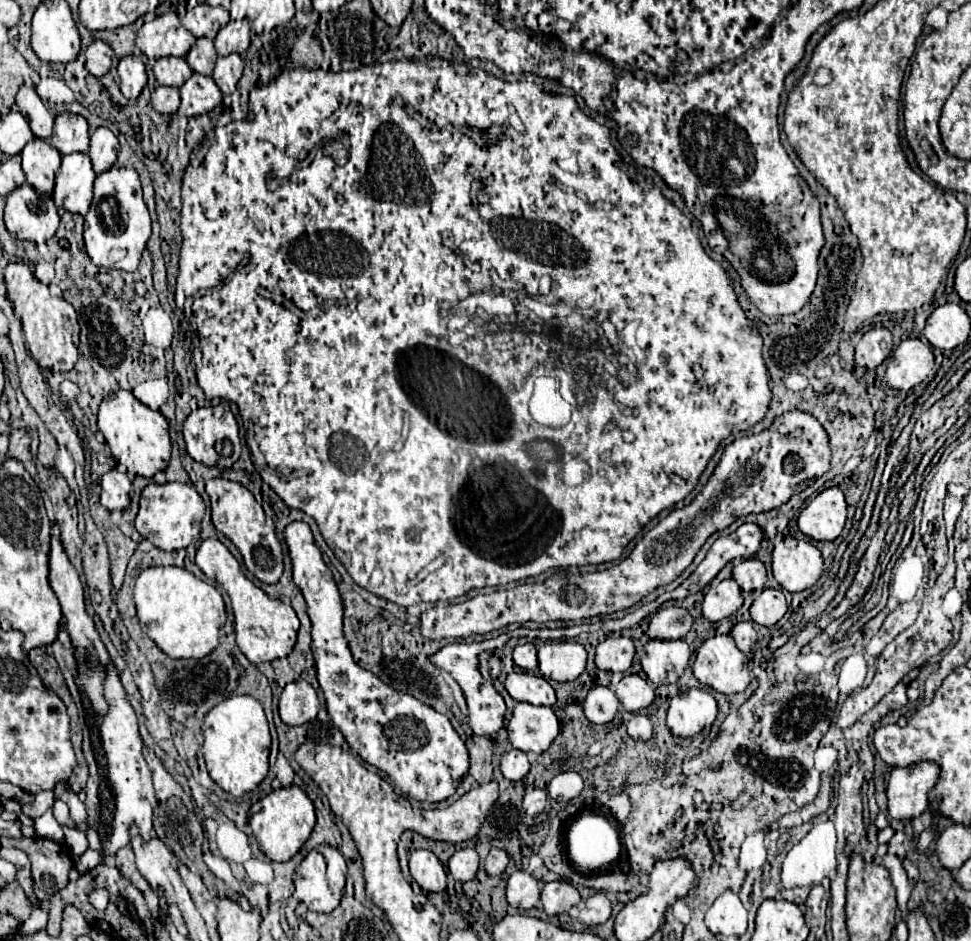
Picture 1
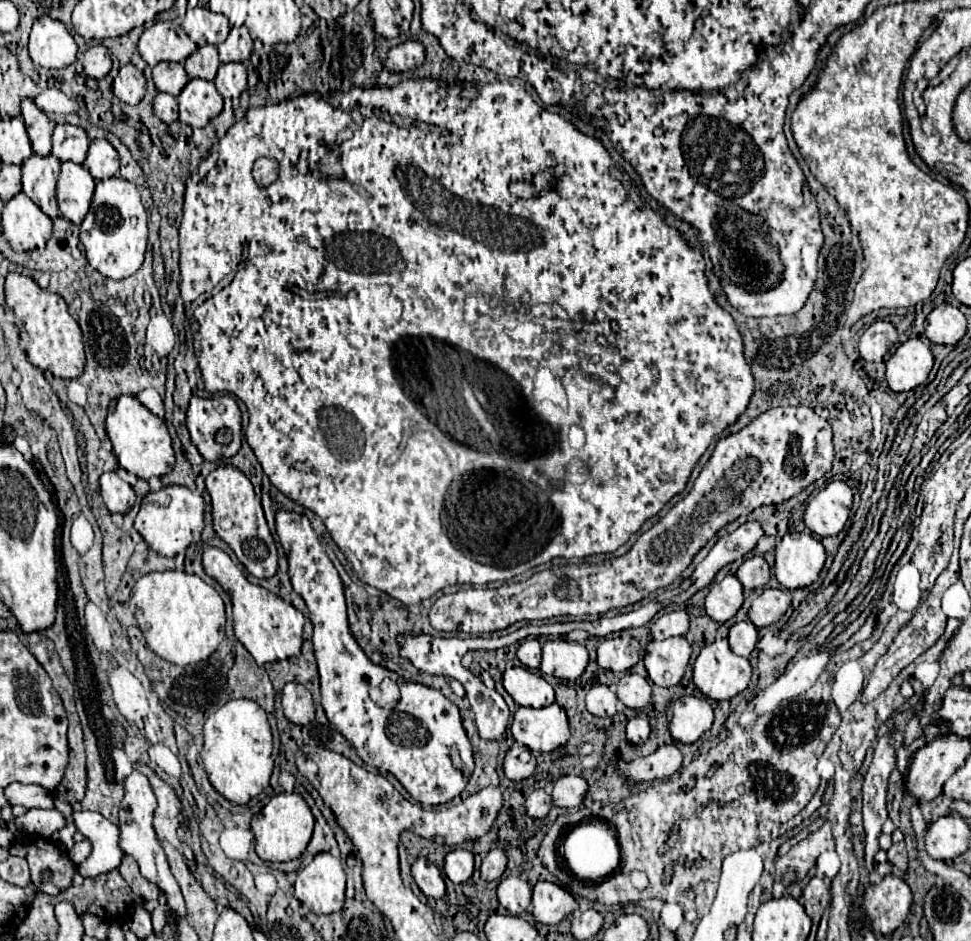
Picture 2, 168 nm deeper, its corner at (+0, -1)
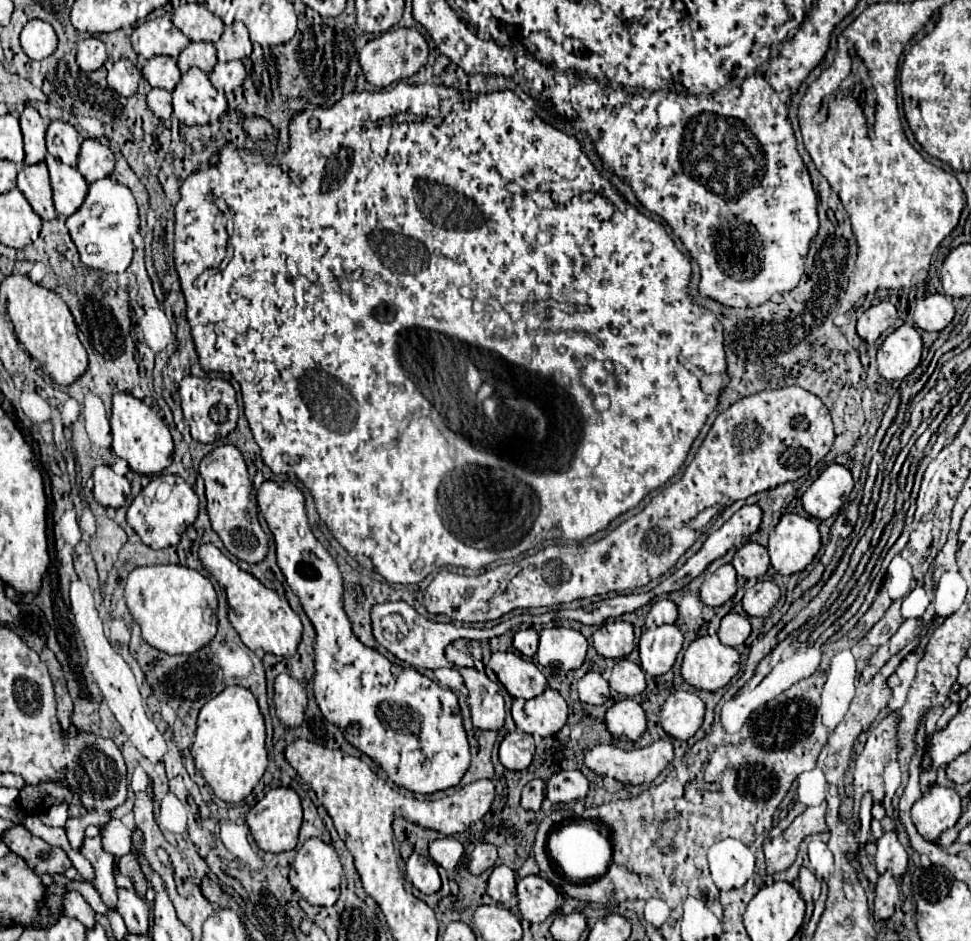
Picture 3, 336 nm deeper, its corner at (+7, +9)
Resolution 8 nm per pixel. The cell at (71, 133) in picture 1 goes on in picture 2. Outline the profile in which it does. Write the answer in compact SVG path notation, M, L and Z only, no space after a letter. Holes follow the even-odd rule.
M61 123L53 131L53 155L59 161L73 161L73 163L83 163L87 157L89 149L89 137L85 129L77 125L67 125Z

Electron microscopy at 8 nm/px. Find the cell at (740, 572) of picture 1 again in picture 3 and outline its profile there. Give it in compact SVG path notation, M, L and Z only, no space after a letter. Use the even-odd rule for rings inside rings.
M746 543L742 549L736 551L732 565L740 577L758 579L768 571L770 557L768 557L766 547L758 545L758 543Z

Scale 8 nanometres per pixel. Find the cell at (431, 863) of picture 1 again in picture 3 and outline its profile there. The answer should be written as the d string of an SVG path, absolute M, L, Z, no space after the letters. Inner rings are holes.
M410 855L406 861L406 877L424 895L434 895L440 889L440 875L434 861L422 855Z

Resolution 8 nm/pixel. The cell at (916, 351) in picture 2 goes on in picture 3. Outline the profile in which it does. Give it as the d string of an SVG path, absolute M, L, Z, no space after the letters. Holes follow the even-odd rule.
M904 323L892 331L878 349L878 373L886 381L910 375L922 357L922 337L914 325Z

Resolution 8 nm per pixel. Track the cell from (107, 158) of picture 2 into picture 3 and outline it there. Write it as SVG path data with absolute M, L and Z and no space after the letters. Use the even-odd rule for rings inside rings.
M86 139L78 155L78 171L88 183L108 177L114 171L114 153L96 139Z

